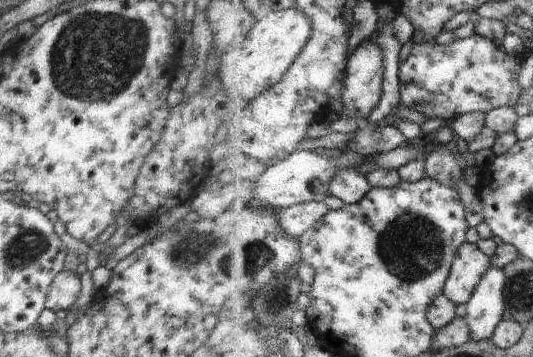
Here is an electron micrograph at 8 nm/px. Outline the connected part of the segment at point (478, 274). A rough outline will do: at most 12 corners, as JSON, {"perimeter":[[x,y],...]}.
{"perimeter":[[467,242],[453,265],[445,295],[467,305],[492,258]]}

